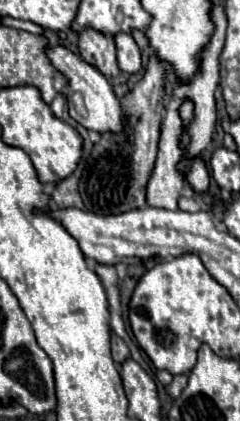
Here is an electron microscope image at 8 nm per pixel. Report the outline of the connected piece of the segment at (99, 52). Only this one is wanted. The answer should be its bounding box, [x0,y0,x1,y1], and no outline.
[79,28,121,78]

